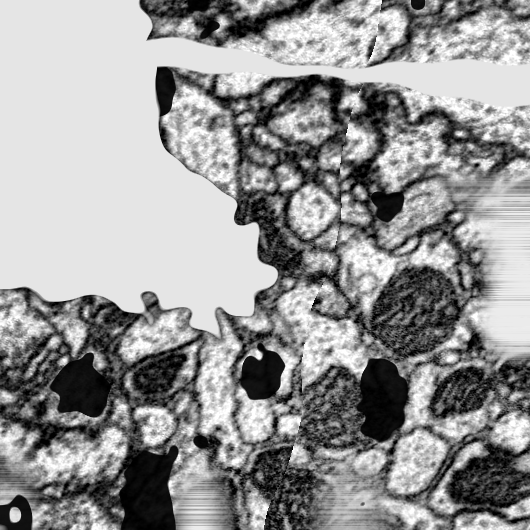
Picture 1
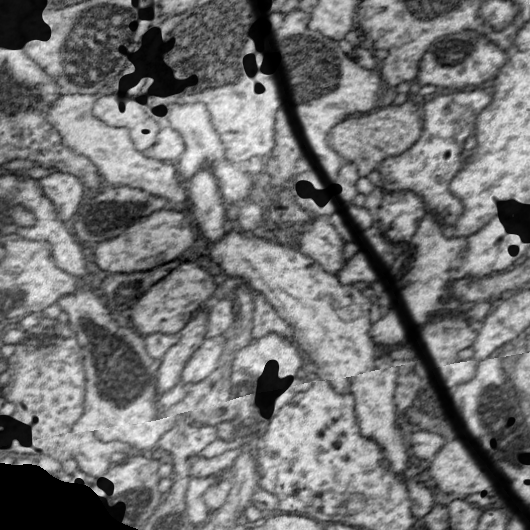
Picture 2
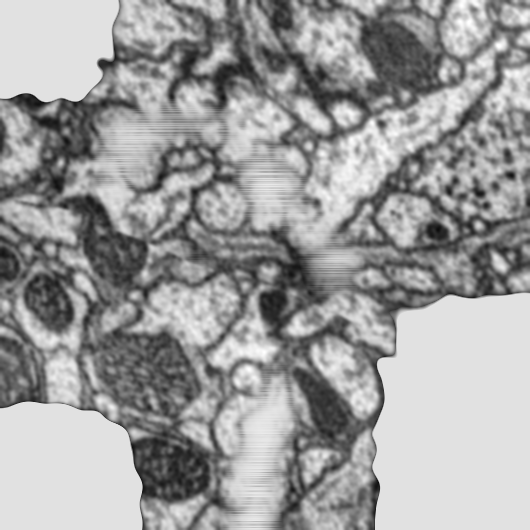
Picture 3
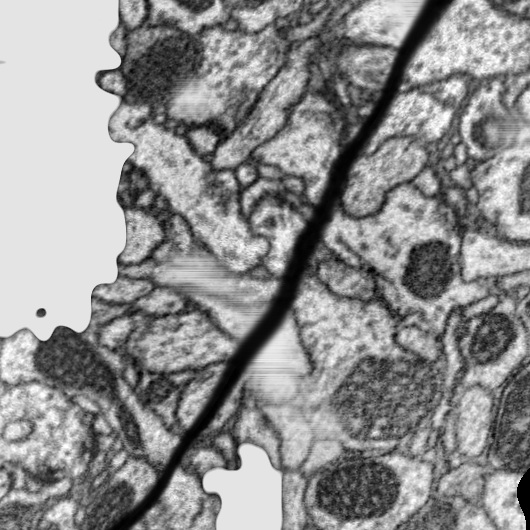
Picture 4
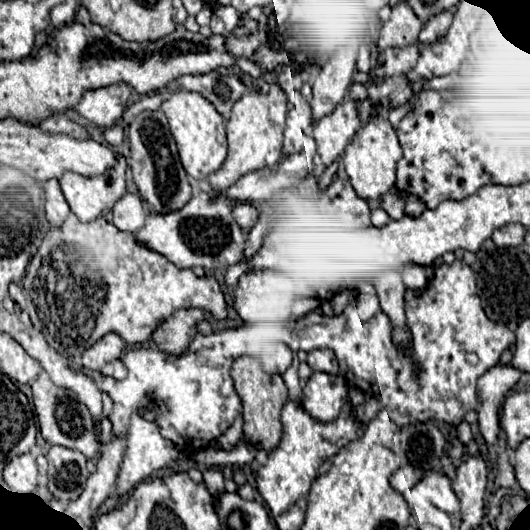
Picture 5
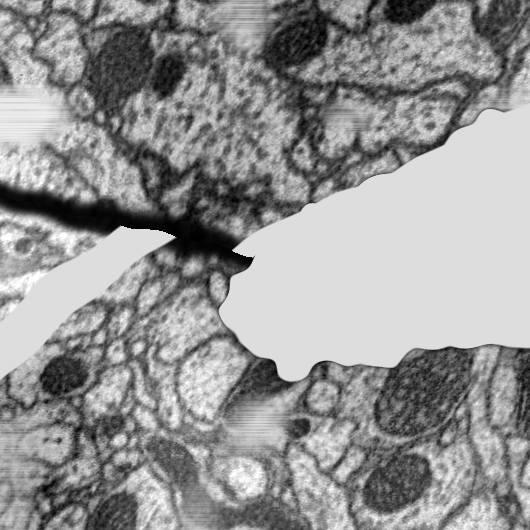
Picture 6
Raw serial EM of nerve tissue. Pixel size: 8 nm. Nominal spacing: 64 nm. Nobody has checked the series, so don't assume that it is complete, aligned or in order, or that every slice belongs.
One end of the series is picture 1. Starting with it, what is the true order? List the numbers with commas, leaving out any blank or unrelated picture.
1, 2, 3, 4, 5, 6

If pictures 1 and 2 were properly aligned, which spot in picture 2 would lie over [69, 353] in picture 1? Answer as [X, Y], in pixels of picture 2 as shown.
[68, 307]

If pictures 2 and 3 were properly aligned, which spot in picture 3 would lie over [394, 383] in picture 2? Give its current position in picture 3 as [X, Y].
[399, 113]

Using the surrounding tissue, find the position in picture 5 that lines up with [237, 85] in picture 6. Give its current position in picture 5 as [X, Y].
[424, 375]

